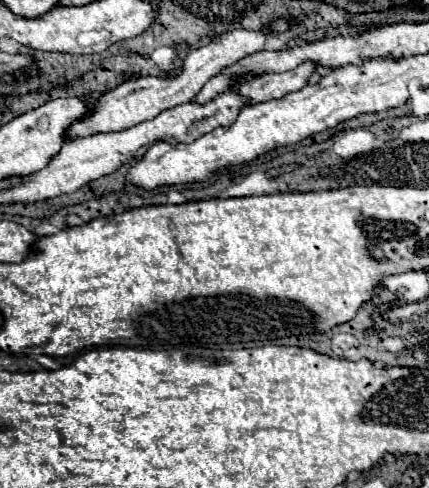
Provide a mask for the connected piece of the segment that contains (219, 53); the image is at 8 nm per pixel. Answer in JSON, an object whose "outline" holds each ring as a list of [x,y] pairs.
{"outline":[[[279,18],[279,20],[273,20],[261,32],[233,30],[233,32],[227,32],[227,34],[219,36],[215,42],[211,42],[211,44],[207,44],[203,48],[191,50],[187,54],[187,58],[183,60],[181,74],[175,74],[175,76],[145,76],[145,78],[135,78],[135,80],[123,82],[115,90],[105,92],[99,100],[95,100],[89,106],[89,114],[83,116],[83,120],[75,120],[75,124],[71,124],[71,128],[67,128],[67,136],[63,136],[65,142],[71,142],[75,138],[93,136],[93,134],[99,134],[99,132],[119,132],[119,130],[131,128],[131,126],[135,126],[139,122],[151,120],[159,112],[163,112],[167,108],[175,108],[179,104],[191,102],[195,98],[195,94],[203,88],[203,84],[207,80],[211,80],[211,76],[219,74],[225,66],[235,64],[243,56],[249,56],[249,54],[255,54],[255,52],[263,50],[269,36],[275,36],[275,32],[283,32],[287,28],[289,28],[289,22],[285,18]]]}

